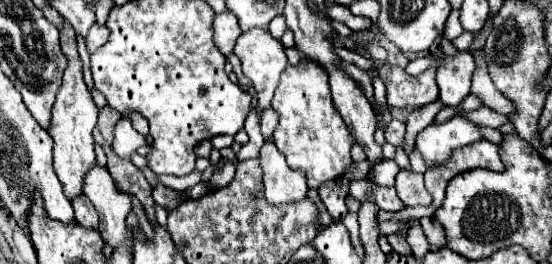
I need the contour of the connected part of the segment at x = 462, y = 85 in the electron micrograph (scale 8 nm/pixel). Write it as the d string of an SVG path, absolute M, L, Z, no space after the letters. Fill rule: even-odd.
M471 52L445 56L443 66L437 70L439 100L443 104L461 104L469 96L473 72L475 72L475 60Z

